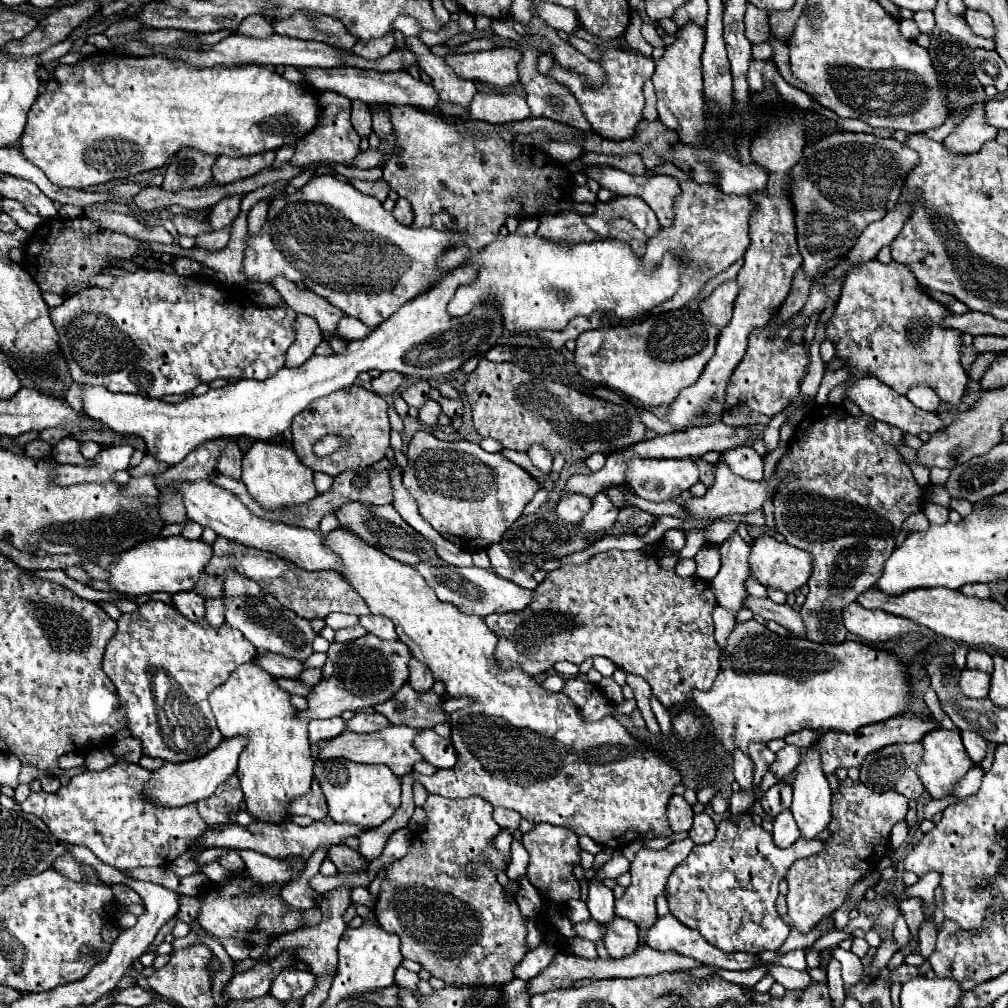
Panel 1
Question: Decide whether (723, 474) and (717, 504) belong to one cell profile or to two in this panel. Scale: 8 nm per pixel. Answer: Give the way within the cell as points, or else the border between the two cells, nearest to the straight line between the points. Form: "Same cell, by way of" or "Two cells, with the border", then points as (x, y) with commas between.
Same cell, by way of (721, 489)

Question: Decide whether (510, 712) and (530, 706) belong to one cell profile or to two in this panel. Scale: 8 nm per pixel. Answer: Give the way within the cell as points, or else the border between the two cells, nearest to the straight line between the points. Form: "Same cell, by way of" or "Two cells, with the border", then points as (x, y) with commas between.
Same cell, by way of (521, 714)

